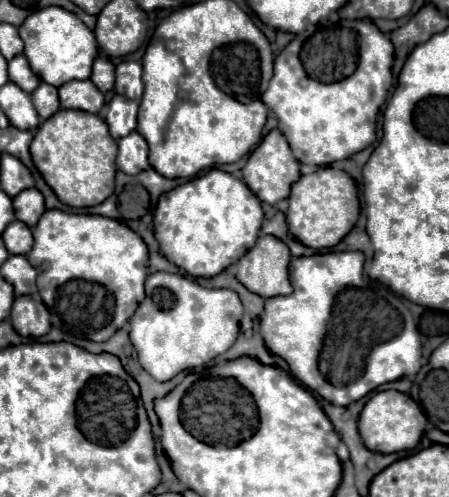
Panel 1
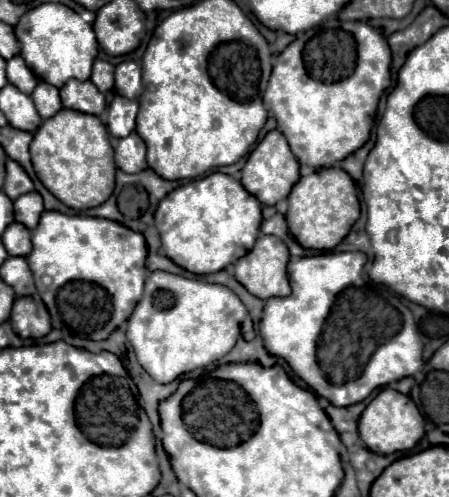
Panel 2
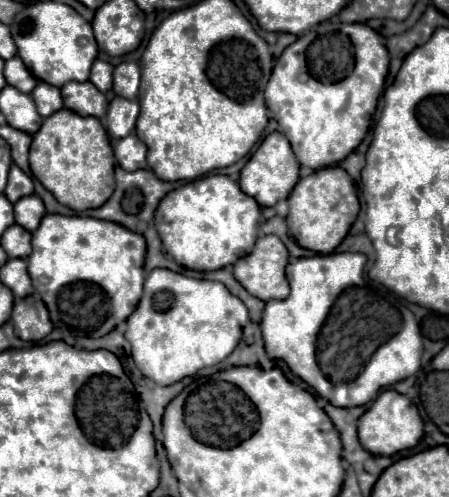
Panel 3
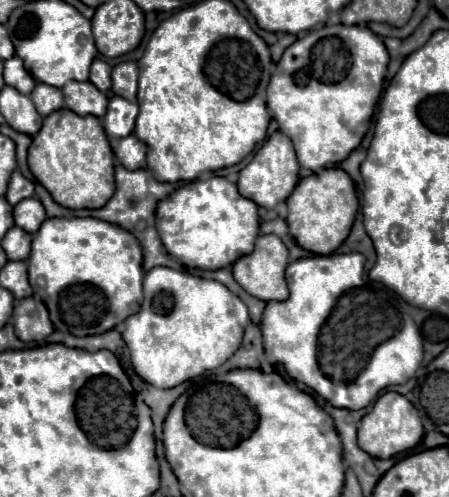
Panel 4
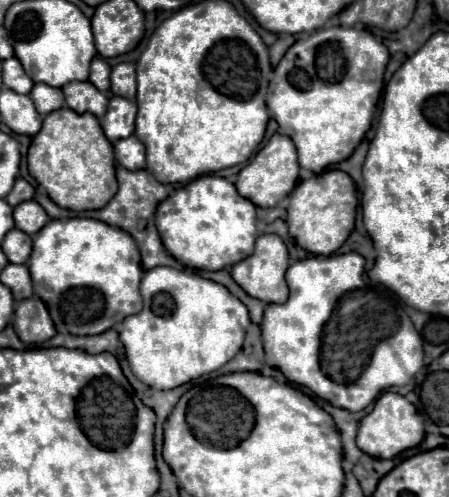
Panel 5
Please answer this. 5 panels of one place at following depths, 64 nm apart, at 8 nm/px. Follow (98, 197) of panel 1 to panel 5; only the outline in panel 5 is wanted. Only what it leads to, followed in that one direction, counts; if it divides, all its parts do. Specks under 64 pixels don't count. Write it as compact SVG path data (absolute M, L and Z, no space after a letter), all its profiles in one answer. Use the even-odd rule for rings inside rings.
M60 108L44 118L42 130L28 148L28 172L46 188L52 202L74 212L104 208L118 188L114 148L104 136L98 118L88 112L76 114L70 108Z

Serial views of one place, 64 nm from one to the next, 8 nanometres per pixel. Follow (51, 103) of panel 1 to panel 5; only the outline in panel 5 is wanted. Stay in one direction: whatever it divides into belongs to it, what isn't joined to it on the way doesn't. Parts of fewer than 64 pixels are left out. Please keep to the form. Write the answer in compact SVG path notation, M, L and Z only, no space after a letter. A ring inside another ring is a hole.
M34 84L32 92L30 92L34 104L36 104L36 110L46 116L58 108L64 106L64 94L60 88L52 88L48 84Z

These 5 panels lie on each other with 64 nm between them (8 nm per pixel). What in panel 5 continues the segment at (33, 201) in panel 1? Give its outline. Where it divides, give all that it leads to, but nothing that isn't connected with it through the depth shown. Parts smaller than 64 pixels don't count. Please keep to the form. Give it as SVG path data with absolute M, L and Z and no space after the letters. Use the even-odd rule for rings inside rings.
M28 200L14 208L14 220L16 220L18 230L26 234L36 234L50 218L36 200Z

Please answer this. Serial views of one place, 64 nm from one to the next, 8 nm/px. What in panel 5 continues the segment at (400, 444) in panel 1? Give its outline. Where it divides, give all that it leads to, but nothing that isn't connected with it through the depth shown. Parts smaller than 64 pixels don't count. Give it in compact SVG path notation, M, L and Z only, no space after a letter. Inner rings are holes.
M384 392L376 400L374 410L362 418L356 442L358 442L358 448L368 456L388 460L398 456L402 450L418 446L422 440L424 440L424 422L416 412L416 408L404 396L394 392Z

